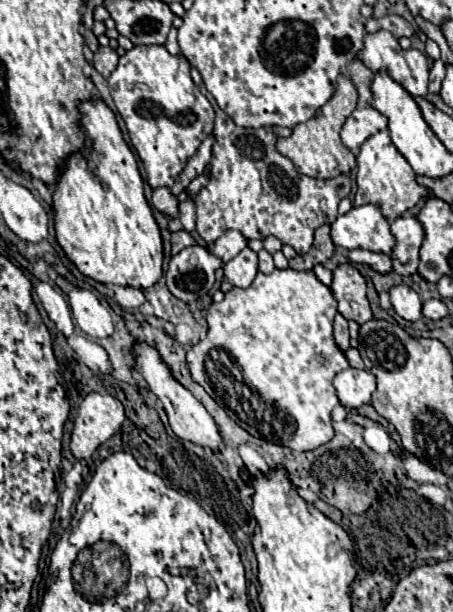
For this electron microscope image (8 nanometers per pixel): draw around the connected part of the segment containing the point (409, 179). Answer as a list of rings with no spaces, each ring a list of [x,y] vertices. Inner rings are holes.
[[[382,130],[374,136],[370,136],[358,154],[358,176],[356,176],[356,200],[354,206],[362,206],[362,204],[380,204],[382,214],[392,222],[398,216],[402,216],[406,210],[414,208],[420,200],[426,200],[432,196],[432,190],[428,190],[426,186],[420,186],[416,182],[416,174],[410,168],[410,164],[406,162],[406,158],[396,150],[396,146],[390,140],[388,130]]]

